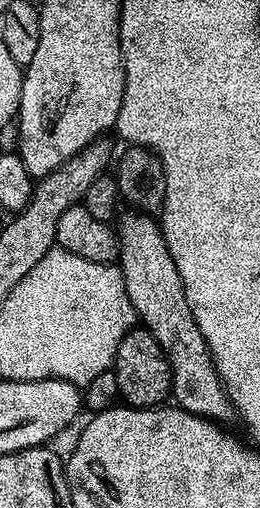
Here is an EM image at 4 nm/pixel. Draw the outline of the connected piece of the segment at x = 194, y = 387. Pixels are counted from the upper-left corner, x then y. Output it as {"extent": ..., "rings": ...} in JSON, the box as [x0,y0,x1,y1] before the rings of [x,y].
{"extent":[117,211,236,423],"rings":[[[127,211],[121,217],[117,224],[117,266],[123,272],[120,273],[121,279],[125,283],[129,303],[133,303],[135,308],[136,318],[142,328],[148,329],[153,339],[157,339],[167,357],[171,368],[170,396],[173,401],[175,397],[174,404],[212,423],[236,420],[235,406],[219,380],[219,372],[201,335],[201,327],[197,327],[193,311],[189,311],[189,299],[185,299],[181,275],[177,271],[177,263],[173,263],[173,255],[165,243],[162,228],[154,220],[136,211]]]}

